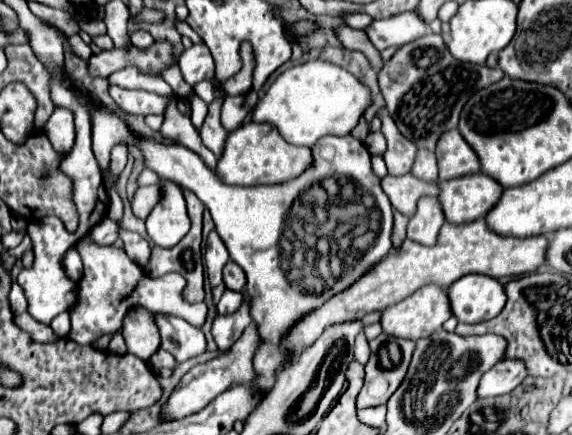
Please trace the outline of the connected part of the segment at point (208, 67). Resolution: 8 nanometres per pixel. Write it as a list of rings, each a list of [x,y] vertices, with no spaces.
[[[196,43],[185,49],[178,57],[178,65],[189,85],[195,85],[200,81],[214,81],[216,87],[220,87],[220,81],[214,73],[212,53],[208,53],[208,47],[204,43]]]

